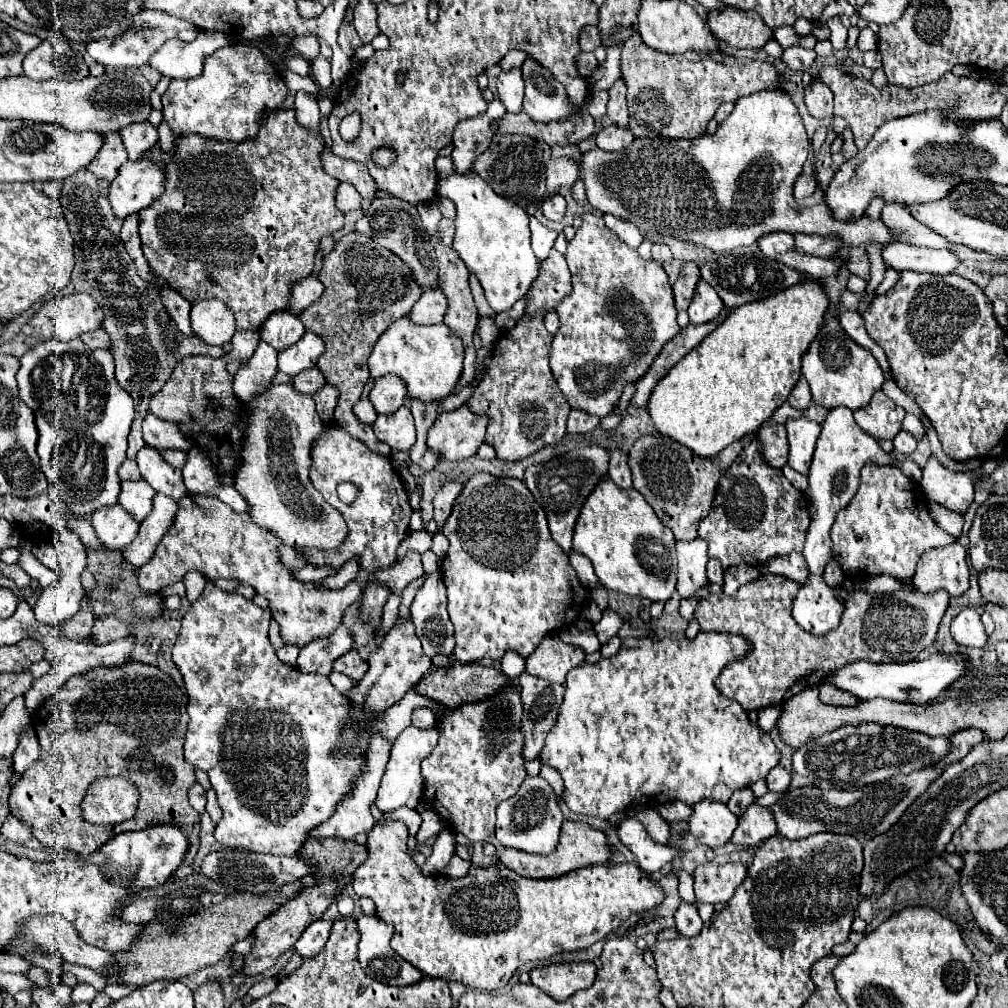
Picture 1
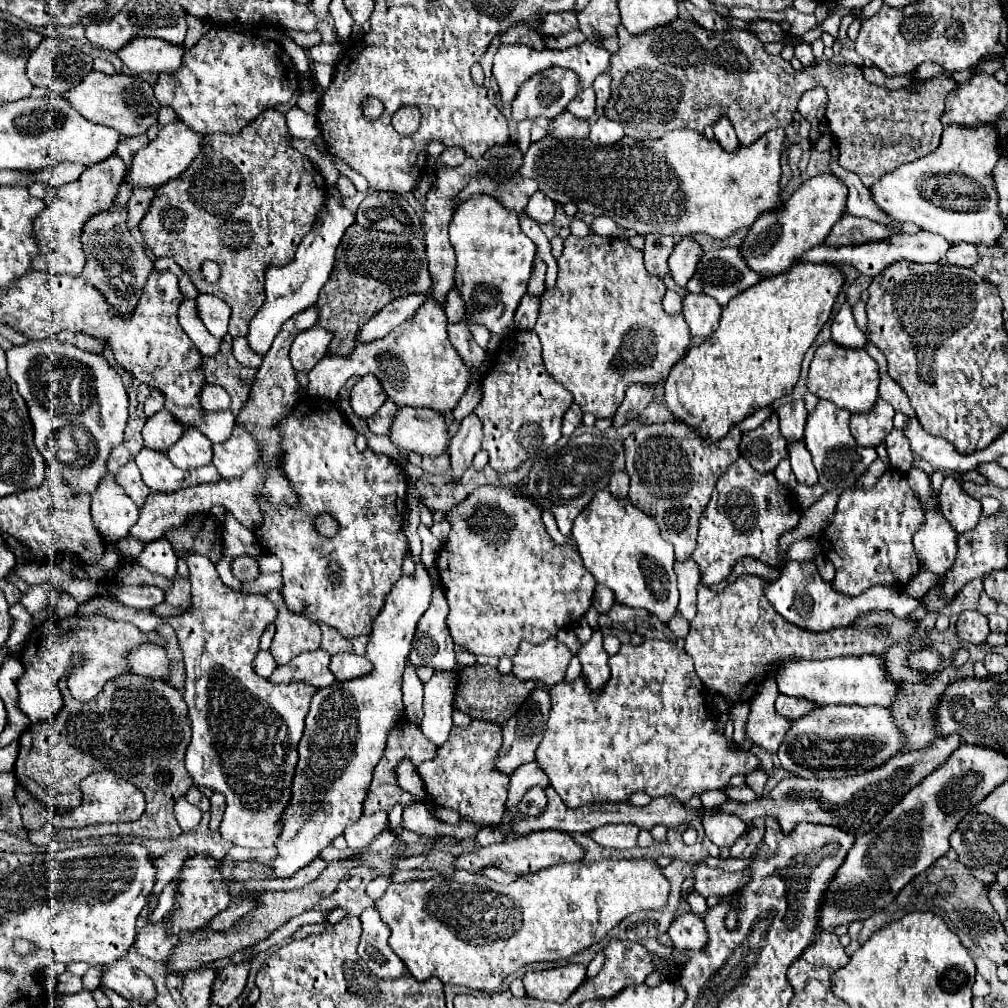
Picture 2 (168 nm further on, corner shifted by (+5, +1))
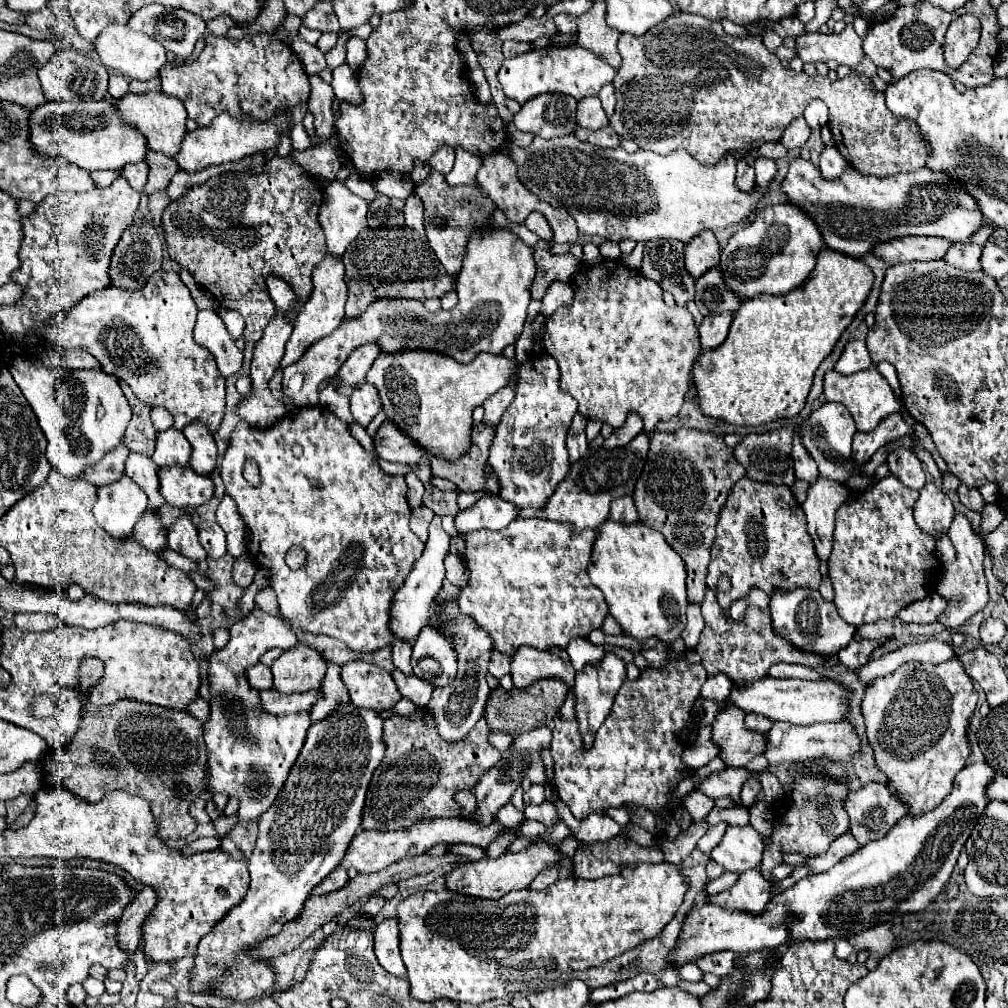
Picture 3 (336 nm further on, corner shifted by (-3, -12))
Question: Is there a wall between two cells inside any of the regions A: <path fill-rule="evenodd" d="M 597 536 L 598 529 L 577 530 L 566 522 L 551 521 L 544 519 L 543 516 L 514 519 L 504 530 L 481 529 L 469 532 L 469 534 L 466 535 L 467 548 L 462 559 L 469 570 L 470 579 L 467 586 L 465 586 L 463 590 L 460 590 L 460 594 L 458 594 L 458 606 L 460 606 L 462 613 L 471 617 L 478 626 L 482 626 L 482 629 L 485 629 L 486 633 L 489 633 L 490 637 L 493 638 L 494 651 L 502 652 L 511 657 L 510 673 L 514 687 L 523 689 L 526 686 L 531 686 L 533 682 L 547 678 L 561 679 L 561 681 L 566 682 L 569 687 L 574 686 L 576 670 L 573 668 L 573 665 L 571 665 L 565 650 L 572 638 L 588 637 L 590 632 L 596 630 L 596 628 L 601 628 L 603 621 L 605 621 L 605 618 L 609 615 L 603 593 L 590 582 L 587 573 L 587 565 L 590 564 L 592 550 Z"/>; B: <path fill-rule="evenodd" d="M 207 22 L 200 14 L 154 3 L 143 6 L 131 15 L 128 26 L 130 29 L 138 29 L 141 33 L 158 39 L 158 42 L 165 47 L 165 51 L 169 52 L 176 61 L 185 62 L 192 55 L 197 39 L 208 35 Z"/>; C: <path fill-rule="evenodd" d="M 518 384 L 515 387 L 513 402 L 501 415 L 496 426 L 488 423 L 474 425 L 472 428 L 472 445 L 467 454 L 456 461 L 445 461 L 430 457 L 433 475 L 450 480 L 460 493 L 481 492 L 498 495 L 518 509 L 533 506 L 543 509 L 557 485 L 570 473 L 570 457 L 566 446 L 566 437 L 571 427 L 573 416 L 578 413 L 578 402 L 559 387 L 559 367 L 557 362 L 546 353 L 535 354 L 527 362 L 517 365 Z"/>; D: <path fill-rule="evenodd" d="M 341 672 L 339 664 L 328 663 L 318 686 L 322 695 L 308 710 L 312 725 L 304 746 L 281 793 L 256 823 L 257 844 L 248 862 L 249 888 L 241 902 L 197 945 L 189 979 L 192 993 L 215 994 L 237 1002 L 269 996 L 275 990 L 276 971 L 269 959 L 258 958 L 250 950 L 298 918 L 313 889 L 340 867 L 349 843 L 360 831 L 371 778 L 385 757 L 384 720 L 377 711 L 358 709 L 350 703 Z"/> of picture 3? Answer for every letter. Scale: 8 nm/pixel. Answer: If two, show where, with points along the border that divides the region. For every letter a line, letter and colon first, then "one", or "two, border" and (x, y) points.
A: two, border (564, 650), (538, 649), (531, 645), (523, 644), (511, 657)
B: one
C: two, border (496, 426), (489, 446), (487, 464), (497, 476), (498, 495)
D: two, border (350, 704), (341, 705), (329, 715), (312, 723)

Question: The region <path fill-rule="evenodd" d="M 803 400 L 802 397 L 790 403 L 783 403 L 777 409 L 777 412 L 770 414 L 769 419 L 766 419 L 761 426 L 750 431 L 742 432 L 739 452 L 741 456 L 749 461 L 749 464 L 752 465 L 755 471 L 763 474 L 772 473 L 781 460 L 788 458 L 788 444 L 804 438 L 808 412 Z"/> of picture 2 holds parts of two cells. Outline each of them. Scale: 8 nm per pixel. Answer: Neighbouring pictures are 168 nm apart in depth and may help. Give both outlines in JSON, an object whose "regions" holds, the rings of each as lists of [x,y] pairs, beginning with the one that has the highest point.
{"regions":[[[[802,397],[790,403],[783,403],[777,409],[776,414],[778,415],[781,433],[785,436],[787,444],[804,438],[808,412],[803,400]]],[[[774,412],[761,426],[742,432],[739,452],[755,471],[765,474],[772,473],[781,460],[788,458],[787,446]]]]}

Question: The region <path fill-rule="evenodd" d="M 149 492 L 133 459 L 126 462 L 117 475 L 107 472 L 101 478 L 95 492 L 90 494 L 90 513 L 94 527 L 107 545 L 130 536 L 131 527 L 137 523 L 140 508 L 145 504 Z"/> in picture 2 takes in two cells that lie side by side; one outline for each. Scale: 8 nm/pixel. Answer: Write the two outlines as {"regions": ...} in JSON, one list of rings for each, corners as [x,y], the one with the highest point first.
{"regions":[[[[132,459],[126,462],[114,477],[117,485],[121,486],[124,493],[133,500],[137,507],[141,508],[145,504],[147,496],[149,496],[150,489],[142,480],[135,461]]],[[[107,472],[95,492],[90,494],[90,513],[94,527],[108,545],[130,536],[140,507],[117,485],[114,474]]]]}

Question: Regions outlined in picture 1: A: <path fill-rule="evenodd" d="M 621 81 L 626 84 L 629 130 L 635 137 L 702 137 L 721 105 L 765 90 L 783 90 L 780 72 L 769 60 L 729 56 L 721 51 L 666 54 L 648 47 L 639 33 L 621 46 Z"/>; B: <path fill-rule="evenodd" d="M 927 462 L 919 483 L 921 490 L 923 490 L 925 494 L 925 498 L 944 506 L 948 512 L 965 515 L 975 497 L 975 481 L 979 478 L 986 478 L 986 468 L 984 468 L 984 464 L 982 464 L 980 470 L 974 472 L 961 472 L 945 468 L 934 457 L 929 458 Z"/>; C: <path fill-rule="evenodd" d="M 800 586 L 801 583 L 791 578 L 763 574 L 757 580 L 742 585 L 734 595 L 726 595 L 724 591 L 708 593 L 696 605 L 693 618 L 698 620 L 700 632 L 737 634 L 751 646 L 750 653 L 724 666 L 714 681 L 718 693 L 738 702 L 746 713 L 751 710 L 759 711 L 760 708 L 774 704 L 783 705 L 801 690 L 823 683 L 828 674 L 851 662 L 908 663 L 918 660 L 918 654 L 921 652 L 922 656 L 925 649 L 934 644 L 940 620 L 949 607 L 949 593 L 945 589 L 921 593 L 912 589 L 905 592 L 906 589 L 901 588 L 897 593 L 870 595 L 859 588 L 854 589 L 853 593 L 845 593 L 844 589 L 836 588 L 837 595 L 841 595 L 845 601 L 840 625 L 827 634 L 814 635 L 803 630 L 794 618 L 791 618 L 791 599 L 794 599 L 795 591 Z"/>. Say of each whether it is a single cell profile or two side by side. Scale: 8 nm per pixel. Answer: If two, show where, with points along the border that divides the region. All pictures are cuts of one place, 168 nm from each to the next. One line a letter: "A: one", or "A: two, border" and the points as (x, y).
A: one
B: one
C: one

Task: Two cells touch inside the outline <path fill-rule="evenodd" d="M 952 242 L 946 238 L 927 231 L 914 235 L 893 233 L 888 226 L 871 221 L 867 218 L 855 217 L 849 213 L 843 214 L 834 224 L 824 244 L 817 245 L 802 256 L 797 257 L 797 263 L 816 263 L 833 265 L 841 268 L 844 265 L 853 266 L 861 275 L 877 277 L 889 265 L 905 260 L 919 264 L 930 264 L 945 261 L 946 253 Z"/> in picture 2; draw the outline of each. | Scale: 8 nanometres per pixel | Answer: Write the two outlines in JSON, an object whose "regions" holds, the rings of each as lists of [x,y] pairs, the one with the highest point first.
{"regions":[[[[845,212],[837,224],[832,227],[824,245],[841,247],[868,244],[871,241],[888,240],[892,234],[893,232],[888,226]]],[[[920,231],[914,235],[893,233],[888,240],[871,241],[868,244],[846,245],[841,247],[829,247],[824,244],[817,245],[808,250],[802,256],[797,257],[797,263],[816,263],[833,265],[841,268],[844,265],[853,266],[861,275],[867,277],[877,277],[889,265],[897,261],[905,260],[919,264],[930,264],[945,261],[946,253],[950,249],[952,242],[946,241],[946,238],[927,231]]]]}

